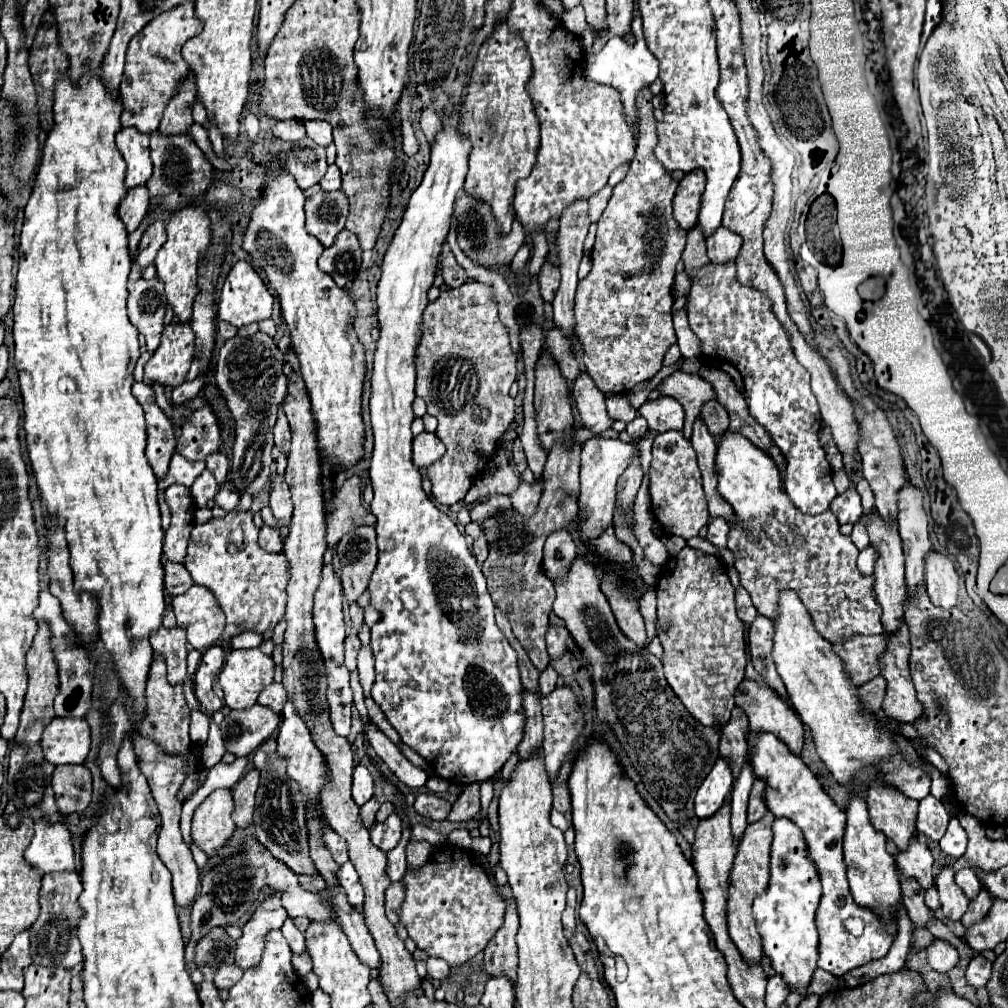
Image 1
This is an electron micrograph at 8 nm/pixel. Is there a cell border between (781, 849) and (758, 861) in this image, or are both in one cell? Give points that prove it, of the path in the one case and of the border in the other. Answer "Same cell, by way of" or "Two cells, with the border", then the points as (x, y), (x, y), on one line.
Two cells, with the border (762, 941), (757, 929), (756, 919), (753, 915), (753, 903), (768, 887), (770, 879), (770, 852), (773, 842), (772, 824), (775, 818)

